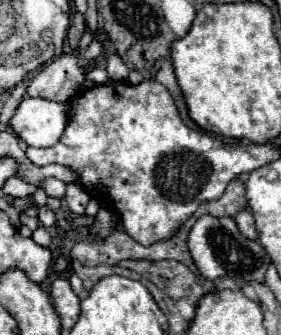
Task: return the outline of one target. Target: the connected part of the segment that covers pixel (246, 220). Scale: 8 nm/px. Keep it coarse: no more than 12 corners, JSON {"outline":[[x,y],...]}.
{"outline":[[250,210],[234,216],[246,238],[258,238],[254,216]]}

